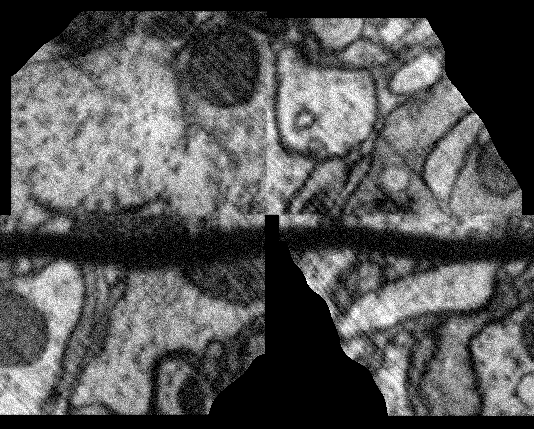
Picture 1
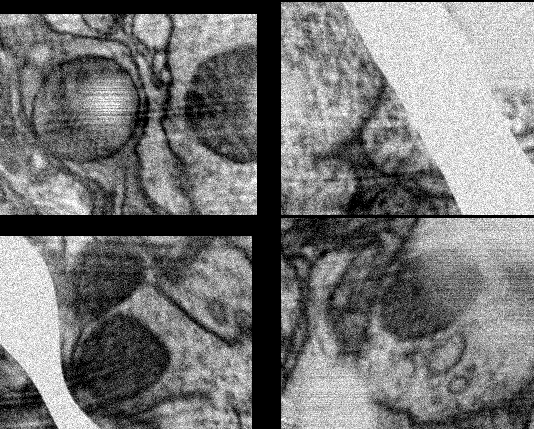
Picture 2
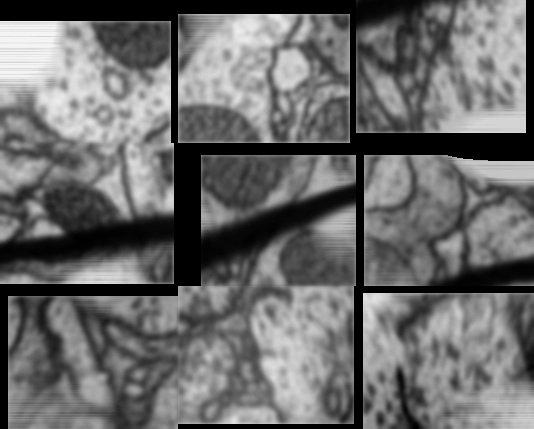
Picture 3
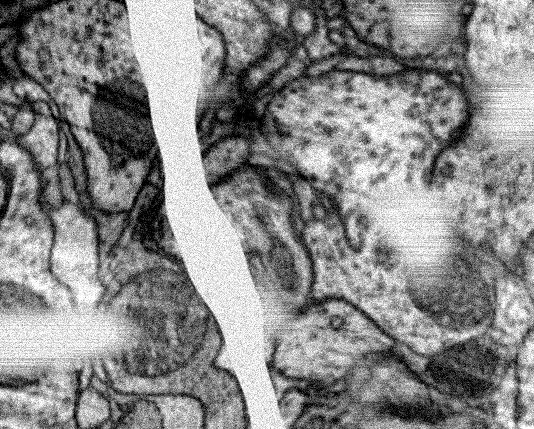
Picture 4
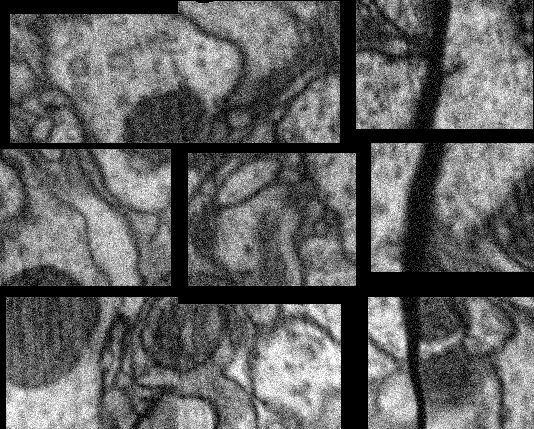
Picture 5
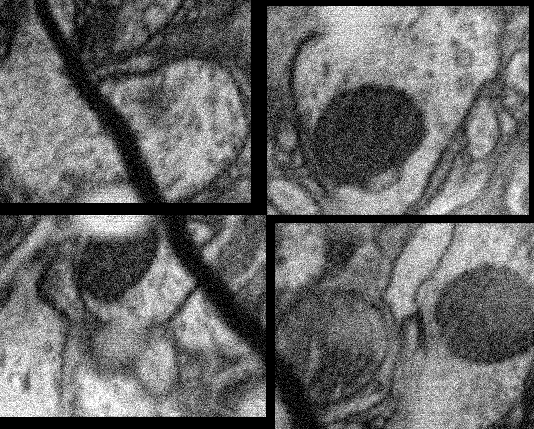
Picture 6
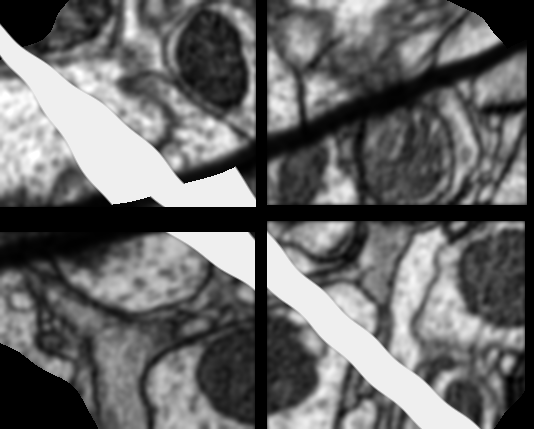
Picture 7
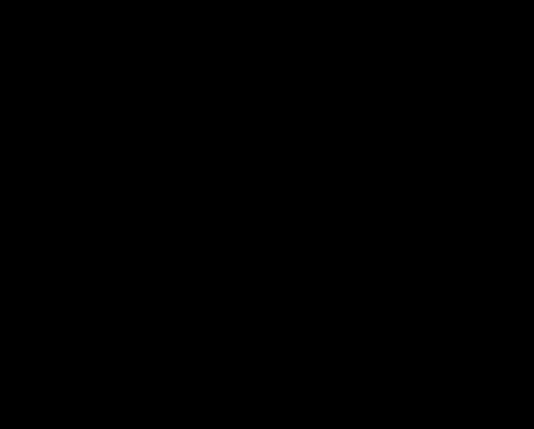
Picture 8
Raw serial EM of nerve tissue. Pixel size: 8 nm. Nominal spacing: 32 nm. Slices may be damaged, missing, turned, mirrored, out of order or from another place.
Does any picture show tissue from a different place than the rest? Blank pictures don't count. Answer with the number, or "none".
none

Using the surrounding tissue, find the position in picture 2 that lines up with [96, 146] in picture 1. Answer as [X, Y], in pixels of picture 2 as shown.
[324, 71]

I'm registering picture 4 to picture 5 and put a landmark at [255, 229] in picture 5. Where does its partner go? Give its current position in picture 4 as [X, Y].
[247, 209]

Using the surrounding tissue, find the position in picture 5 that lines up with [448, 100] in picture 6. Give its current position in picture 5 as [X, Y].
[97, 107]

